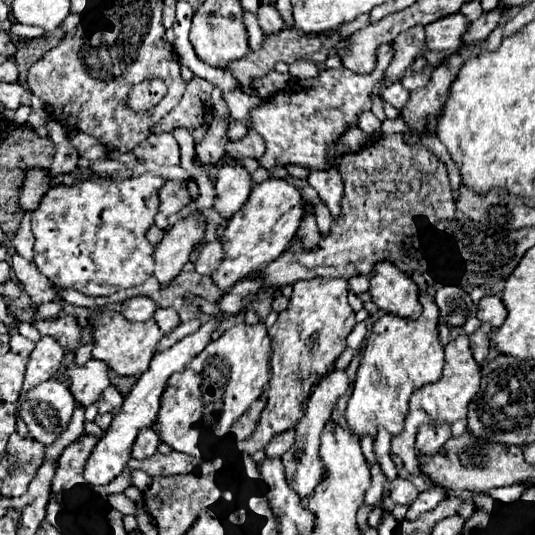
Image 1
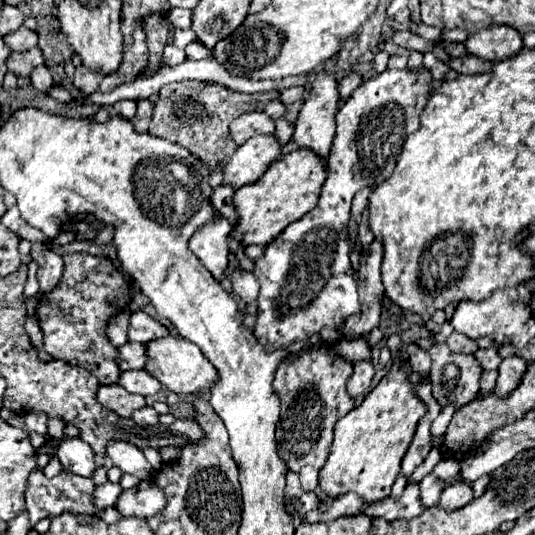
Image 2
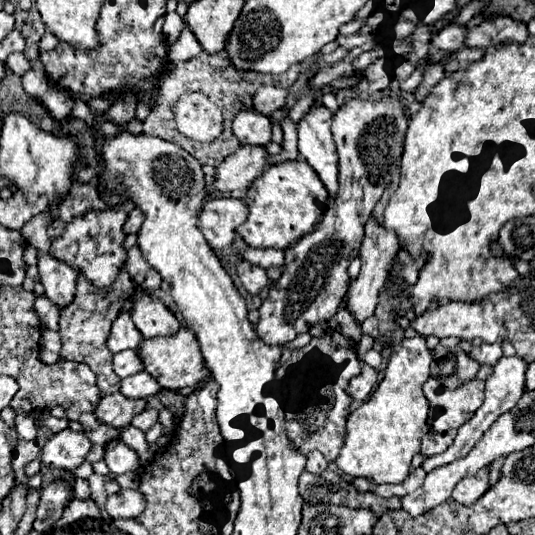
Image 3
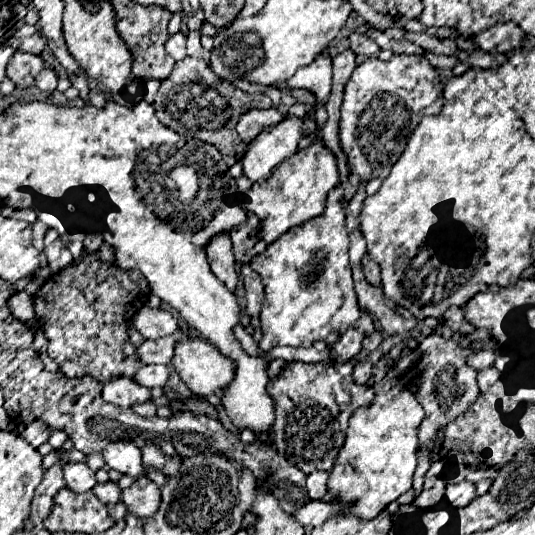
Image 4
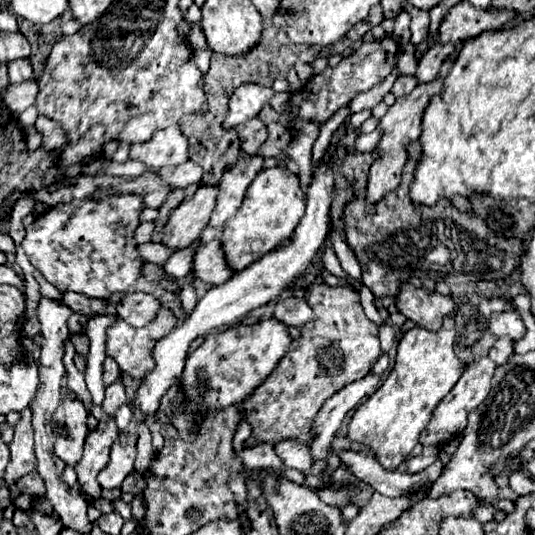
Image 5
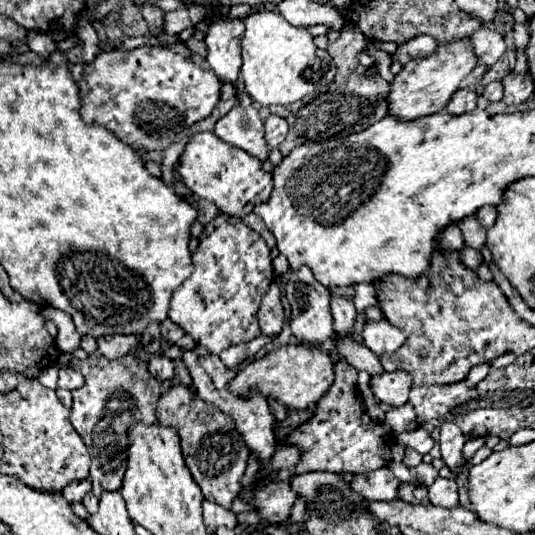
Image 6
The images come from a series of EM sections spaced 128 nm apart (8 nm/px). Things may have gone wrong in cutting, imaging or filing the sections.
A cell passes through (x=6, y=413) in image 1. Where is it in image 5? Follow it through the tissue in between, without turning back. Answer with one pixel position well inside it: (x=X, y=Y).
(x=24, y=461)

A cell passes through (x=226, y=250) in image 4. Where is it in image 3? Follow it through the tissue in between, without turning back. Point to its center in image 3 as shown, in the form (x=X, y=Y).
(x=217, y=223)

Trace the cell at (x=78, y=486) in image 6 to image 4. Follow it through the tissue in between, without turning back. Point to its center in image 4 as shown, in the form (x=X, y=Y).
(x=435, y=487)

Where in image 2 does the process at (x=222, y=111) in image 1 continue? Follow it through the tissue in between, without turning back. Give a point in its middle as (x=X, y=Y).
(x=293, y=95)

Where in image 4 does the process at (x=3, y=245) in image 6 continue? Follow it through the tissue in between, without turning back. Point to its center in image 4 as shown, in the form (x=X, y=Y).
(x=516, y=144)

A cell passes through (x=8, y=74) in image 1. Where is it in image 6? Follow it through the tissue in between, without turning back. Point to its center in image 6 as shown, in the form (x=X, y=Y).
(x=492, y=91)

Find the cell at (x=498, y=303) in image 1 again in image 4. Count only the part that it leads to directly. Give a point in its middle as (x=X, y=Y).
(x=481, y=360)

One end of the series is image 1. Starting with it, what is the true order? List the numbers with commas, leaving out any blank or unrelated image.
1, 5, 3, 2, 4, 6

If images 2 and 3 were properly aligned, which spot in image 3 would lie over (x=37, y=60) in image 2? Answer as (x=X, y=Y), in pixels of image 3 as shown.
(x=20, y=51)

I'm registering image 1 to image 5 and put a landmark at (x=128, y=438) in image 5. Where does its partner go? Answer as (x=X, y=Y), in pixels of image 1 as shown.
(x=126, y=436)

